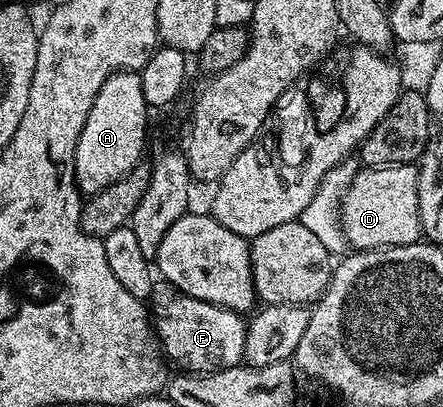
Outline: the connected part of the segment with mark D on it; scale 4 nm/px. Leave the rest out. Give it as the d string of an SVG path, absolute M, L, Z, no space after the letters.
M416 165L370 166L358 169L355 180L345 193L345 201L341 204L341 226L345 230L348 245L354 251L381 250L384 246L406 246L412 242L422 241L417 171Z

